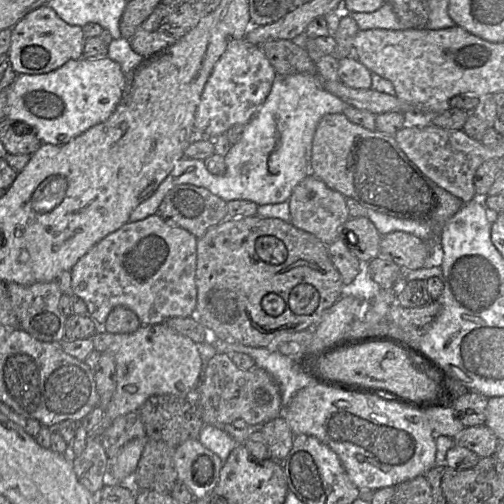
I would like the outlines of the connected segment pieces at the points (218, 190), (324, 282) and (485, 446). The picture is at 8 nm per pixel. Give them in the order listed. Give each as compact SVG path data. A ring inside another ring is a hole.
M276 74L271 90L264 103L245 125L240 140L233 144L224 156L226 170L223 175L211 174L204 160L182 158L170 174L161 182L157 190L148 199L140 203L130 214L129 221L143 220L157 214L158 208L169 190L177 185L190 184L203 187L225 202L246 200L259 205L278 204L288 201L293 189L310 173L312 140L321 118L327 114L342 113L347 103L325 91L318 75Z
M258 215L228 217L198 238L195 282L198 321L215 339L250 347L267 347L281 334L313 329L341 297L344 286L326 244L290 222Z
M486 425L465 427L453 439L456 446L468 448L480 458L493 456L500 444L494 432Z

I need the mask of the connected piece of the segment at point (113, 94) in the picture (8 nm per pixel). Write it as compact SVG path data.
M108 56L69 60L61 67L44 74L18 74L6 90L5 118L22 121L34 127L42 143L66 144L90 127L106 121L120 103L126 86L127 77L120 64Z

